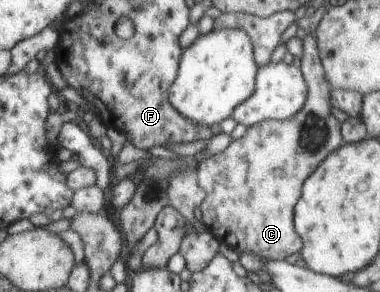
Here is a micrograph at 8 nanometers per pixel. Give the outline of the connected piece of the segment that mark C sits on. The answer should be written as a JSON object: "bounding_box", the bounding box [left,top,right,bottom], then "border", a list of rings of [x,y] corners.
{"bounding_box":[196,32,343,261],"border":[[[307,32],[306,38],[302,41],[301,70],[309,86],[309,98],[301,112],[282,121],[267,119],[250,126],[242,138],[232,140],[223,152],[203,159],[196,170],[199,186],[206,192],[200,204],[202,221],[220,242],[227,242],[240,254],[243,251],[249,251],[266,259],[282,261],[287,256],[300,252],[303,243],[294,227],[294,208],[301,198],[303,183],[330,153],[341,146],[341,140],[343,140],[341,124],[331,114],[330,82],[325,78],[316,36],[311,36]]]}

